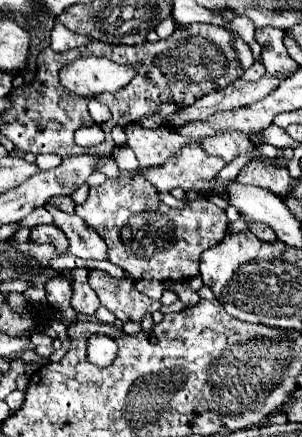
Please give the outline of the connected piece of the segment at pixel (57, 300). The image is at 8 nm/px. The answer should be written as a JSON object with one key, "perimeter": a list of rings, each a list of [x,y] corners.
{"perimeter":[[[63,276],[51,278],[51,280],[47,282],[45,290],[47,290],[47,302],[49,302],[53,308],[57,308],[57,310],[61,310],[61,312],[69,308],[73,290],[71,290],[71,282],[69,282],[67,278],[63,278]]]}

